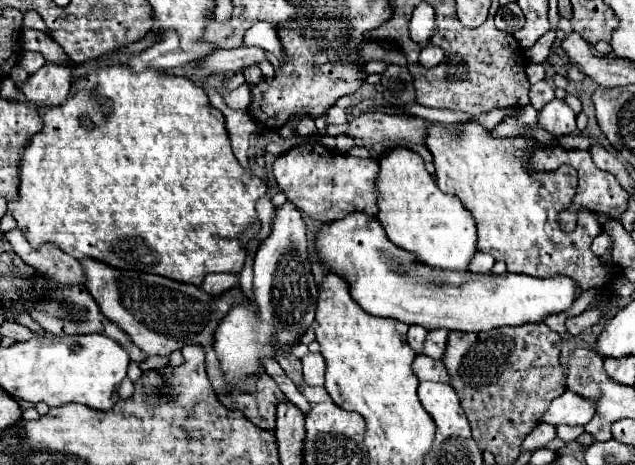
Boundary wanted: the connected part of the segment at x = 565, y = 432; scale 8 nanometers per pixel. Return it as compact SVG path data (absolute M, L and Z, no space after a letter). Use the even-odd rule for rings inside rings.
M559 425L559 427L557 427L557 437L559 437L563 443L575 441L581 433L583 433L583 427L569 427L569 425Z

